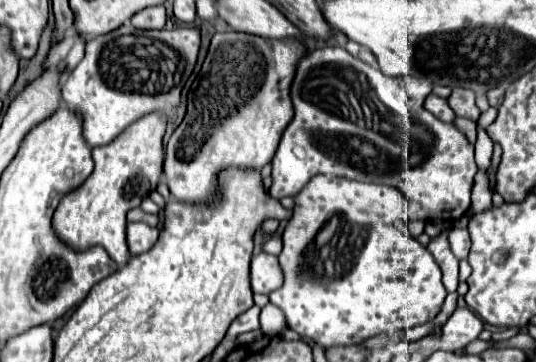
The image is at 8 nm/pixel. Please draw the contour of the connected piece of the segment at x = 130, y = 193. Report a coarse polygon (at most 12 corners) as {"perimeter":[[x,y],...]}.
{"perimeter":[[141,117],[93,149],[59,203],[55,235],[129,261],[125,215],[155,189],[165,119]]}

